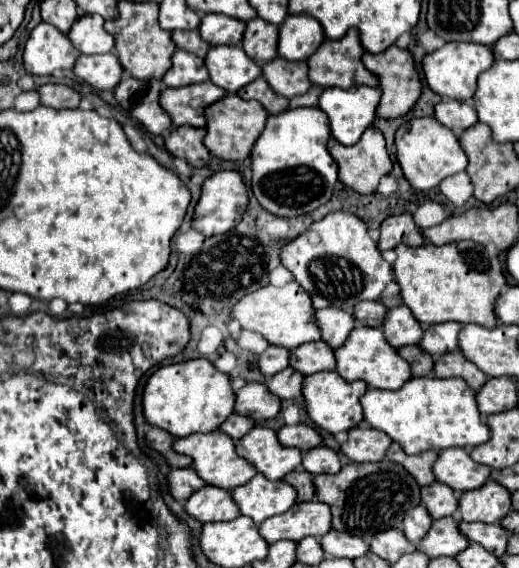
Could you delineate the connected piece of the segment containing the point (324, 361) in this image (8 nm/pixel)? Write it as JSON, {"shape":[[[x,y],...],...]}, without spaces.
{"shape":[[[324,341],[304,343],[290,351],[290,367],[300,371],[302,375],[312,375],[318,371],[334,371],[336,369],[334,349],[328,349]]]}

